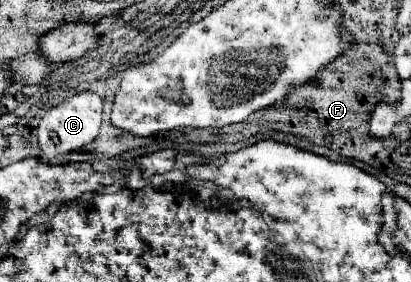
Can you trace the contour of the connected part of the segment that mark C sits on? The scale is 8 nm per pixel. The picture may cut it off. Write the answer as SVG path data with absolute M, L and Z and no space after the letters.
M93 92L75 94L73 98L51 108L39 120L39 126L37 126L37 142L39 142L39 148L43 150L43 158L53 160L59 154L69 154L91 144L99 134L101 114L103 114L103 104L99 102L99 96Z

